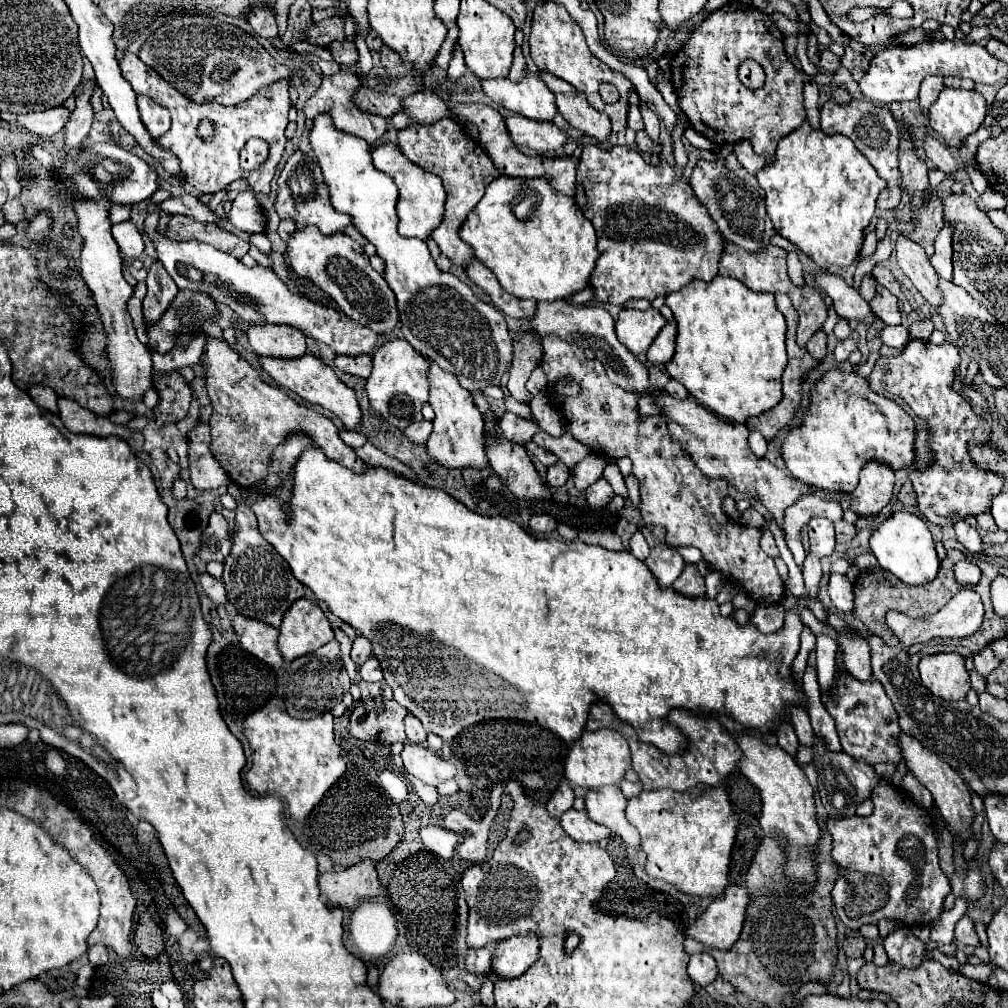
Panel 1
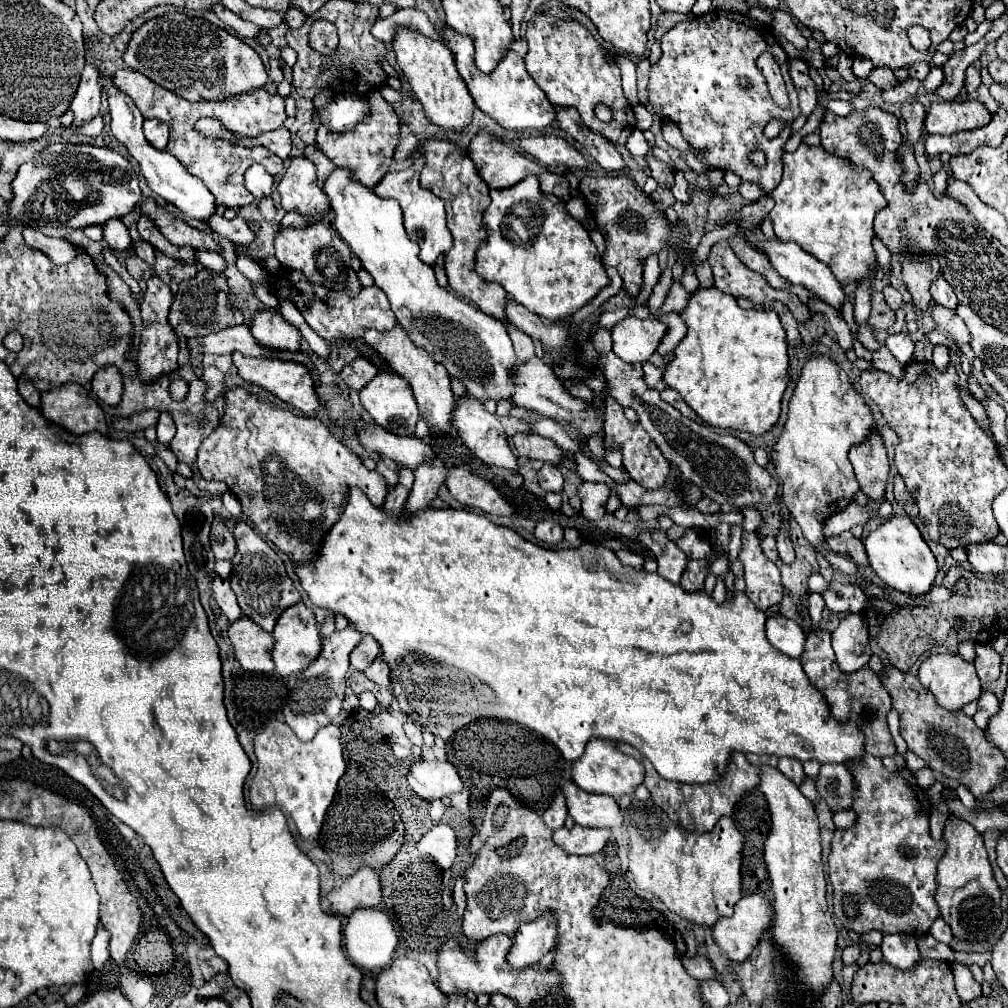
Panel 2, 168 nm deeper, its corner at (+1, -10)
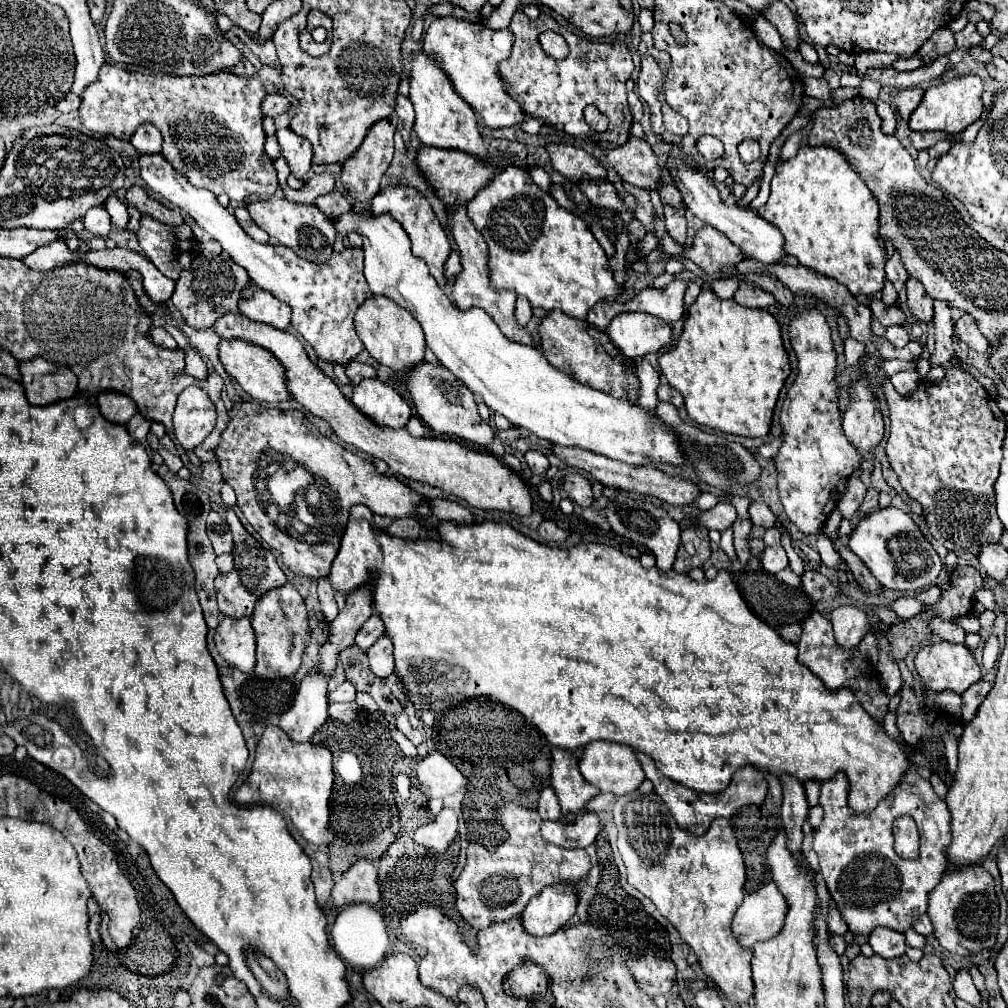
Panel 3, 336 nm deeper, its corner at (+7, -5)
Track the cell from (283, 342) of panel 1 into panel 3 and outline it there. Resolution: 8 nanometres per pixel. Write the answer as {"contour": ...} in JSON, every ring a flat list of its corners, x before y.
{"contour":[[250,283,240,295,240,313,276,329,286,329,290,323,290,307,254,283]]}

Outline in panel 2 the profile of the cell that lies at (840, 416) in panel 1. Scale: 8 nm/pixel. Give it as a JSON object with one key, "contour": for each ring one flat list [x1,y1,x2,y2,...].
{"contour":[[824,356,808,360,790,400,788,422,784,424,780,440,772,448,772,462,782,480,782,500,800,524,804,538,836,568,857,566,845,557,828,551,825,540,820,540,820,522,846,508,858,492,848,452,852,446,860,446,868,440,874,428,876,418,864,398,854,390,846,372,834,360]]}

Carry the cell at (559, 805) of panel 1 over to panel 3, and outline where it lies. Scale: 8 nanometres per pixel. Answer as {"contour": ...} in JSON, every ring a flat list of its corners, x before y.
{"contour":[[552,787,542,789,542,793,540,793,540,801,538,801,538,813,540,813,542,819,552,819,552,821,560,819,562,811,560,811,560,803,558,803,556,793,554,793]]}

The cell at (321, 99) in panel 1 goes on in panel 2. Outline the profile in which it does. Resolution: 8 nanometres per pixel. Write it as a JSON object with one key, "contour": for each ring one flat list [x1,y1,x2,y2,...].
{"contour":[[376,89,373,91,367,97,371,107,370,116,362,124,358,124,352,130,344,130,344,132,334,132,334,130,328,130,328,128,320,126,318,128,318,138,316,138,320,150,336,166,340,166,340,168,352,168,352,172,356,174,356,178,362,184,368,184,370,188,388,172,394,148,396,148,398,138,400,138,398,116,394,114,392,106,380,96,379,90]]}

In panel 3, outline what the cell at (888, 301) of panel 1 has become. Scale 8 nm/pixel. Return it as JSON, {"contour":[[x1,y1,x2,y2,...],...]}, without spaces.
{"contour":[[872,299,870,301,870,311,872,315,884,325,884,327,890,327,890,325,906,325,906,315,900,307,896,305,886,305,882,303,880,299]]}

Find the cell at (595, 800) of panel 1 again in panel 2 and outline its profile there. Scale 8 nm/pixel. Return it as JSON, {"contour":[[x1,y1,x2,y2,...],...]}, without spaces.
{"contour":[[572,782,564,784,564,796,568,812,576,820,576,824,586,828,608,828,608,830,624,826,622,810,612,796,582,792]]}

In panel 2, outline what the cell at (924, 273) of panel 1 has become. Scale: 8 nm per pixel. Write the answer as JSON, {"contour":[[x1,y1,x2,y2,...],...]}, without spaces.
{"contour":[[932,302,930,314,932,314,932,320,934,320,934,324,936,324,938,330,944,330,944,332,952,334,954,340,956,340,960,346,968,344,968,340,970,340,970,338,968,338,968,328,966,328,966,324,958,318,958,314,956,314,954,310,944,308,944,306]]}

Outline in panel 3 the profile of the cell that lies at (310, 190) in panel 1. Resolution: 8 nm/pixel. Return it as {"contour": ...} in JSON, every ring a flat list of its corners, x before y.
{"contour":[[280,129,276,133,278,143,282,147,282,155,286,157,290,171,294,177,304,179,312,167,312,145,304,137,296,135,292,129]]}

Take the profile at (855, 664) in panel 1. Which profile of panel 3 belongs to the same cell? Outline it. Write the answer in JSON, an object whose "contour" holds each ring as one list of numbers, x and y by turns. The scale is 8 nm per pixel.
{"contour":[[836,607,832,611,832,625,840,647,856,647,870,631,870,621,858,607]]}

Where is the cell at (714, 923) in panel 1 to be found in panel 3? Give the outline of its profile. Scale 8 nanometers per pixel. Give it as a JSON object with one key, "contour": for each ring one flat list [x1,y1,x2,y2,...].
{"contour":[[770,881,744,897,744,903,734,915,734,935,738,935,744,947,772,939,782,931,786,913,788,903,778,887]]}

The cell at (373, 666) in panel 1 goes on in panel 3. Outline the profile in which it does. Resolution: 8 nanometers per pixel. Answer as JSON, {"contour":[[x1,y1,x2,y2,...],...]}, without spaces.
{"contour":[[382,635,368,651,368,661,370,661,370,667,374,671,376,677,384,679,384,677,390,677,394,673,394,657,392,657,392,641,388,635]]}

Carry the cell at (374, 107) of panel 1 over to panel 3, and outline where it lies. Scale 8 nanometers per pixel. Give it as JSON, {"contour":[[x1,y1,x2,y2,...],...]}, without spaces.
{"contour":[[272,93,272,95,266,95,264,101,262,101,264,117,276,117,276,115,284,113,286,109,288,109,288,99,284,95]]}

